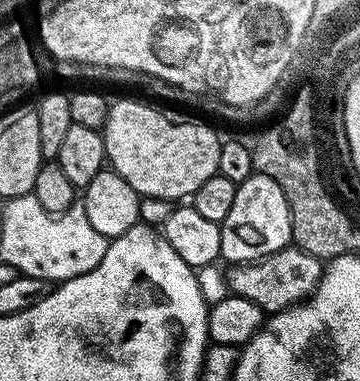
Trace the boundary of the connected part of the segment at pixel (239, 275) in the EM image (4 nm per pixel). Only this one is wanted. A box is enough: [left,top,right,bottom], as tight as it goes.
[226,246,324,314]

